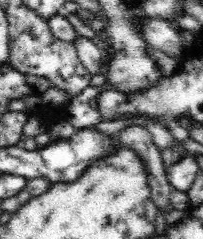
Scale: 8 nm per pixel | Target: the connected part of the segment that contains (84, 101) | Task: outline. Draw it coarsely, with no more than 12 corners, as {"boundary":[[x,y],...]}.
{"boundary":[[88,86],[66,107],[77,129],[104,121],[94,104],[105,88]]}

